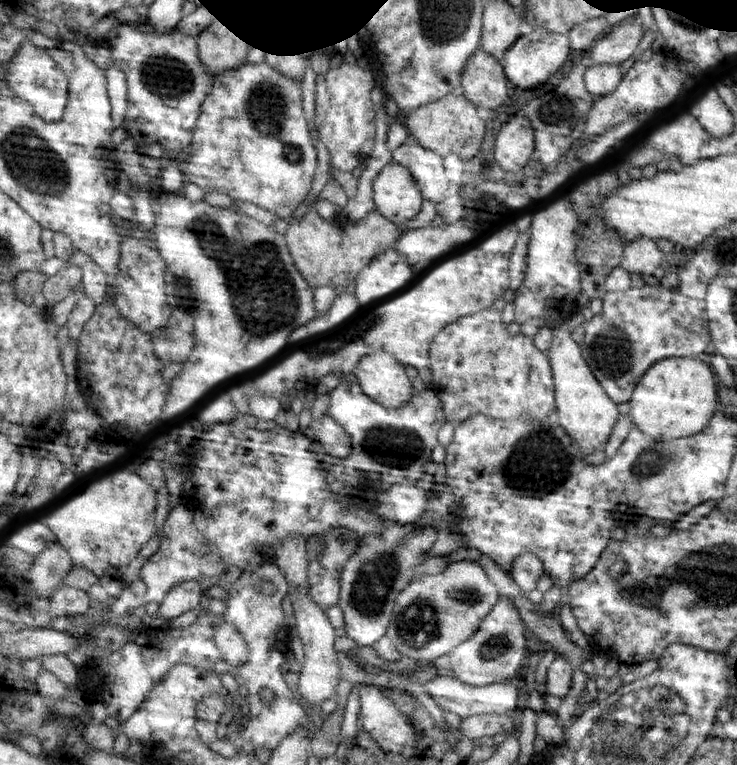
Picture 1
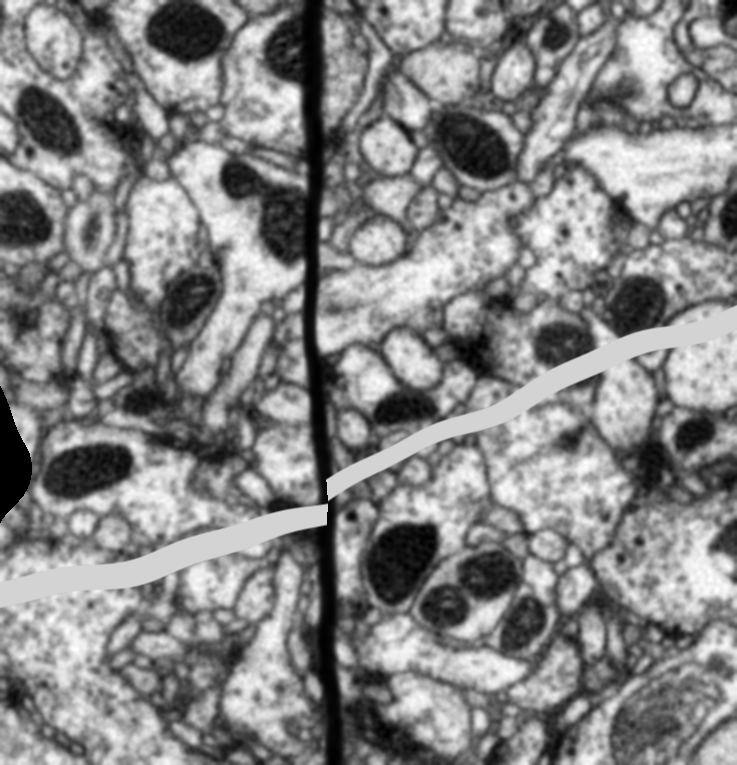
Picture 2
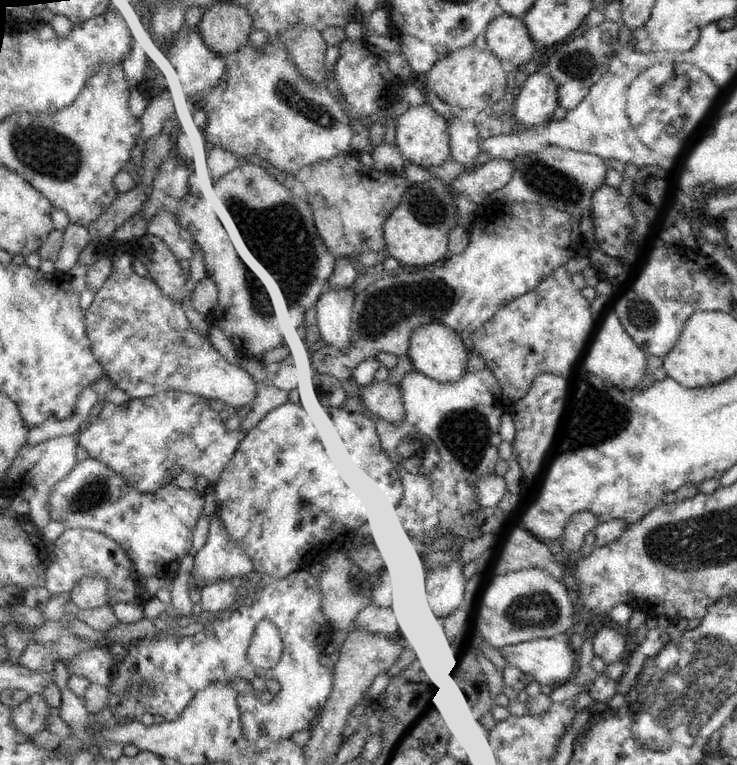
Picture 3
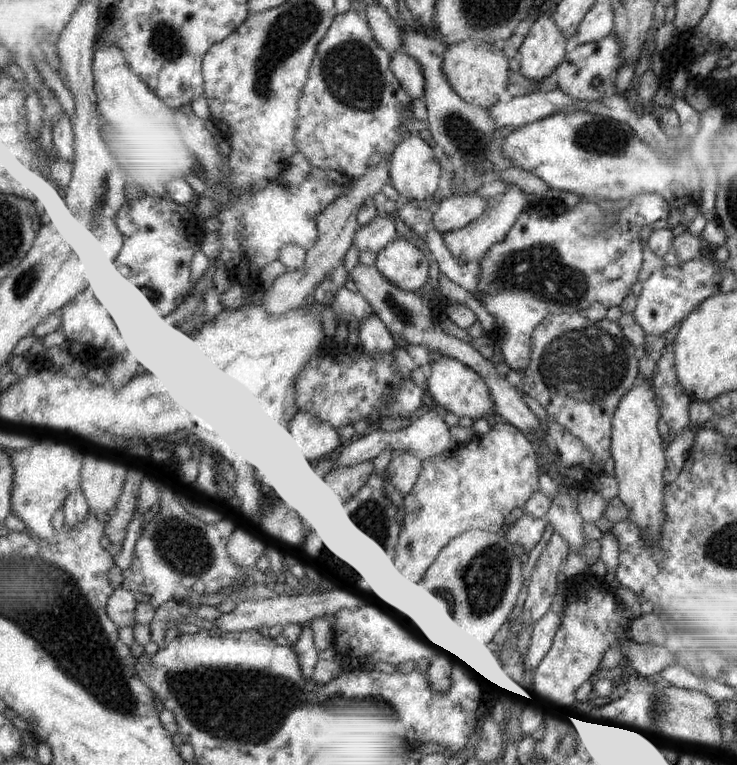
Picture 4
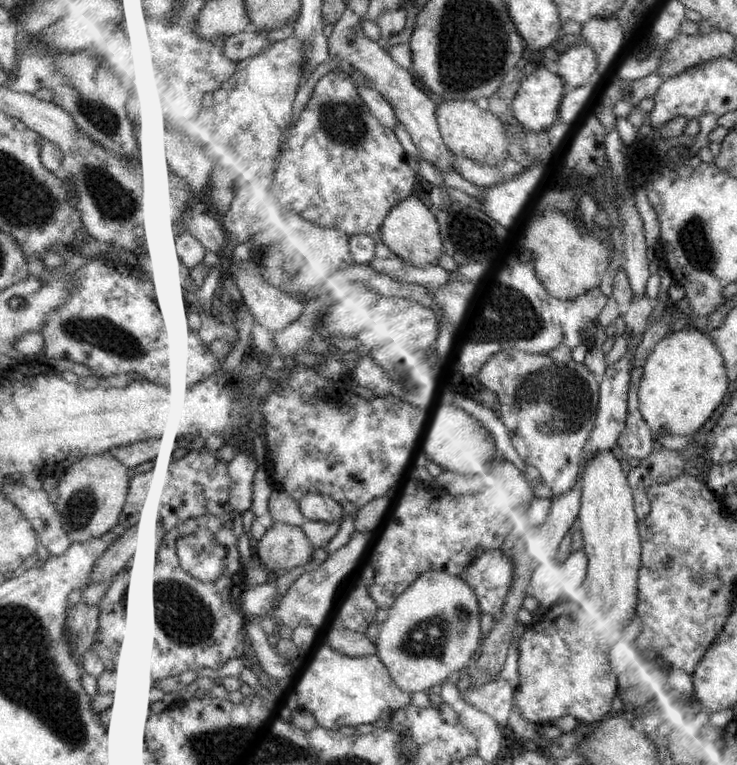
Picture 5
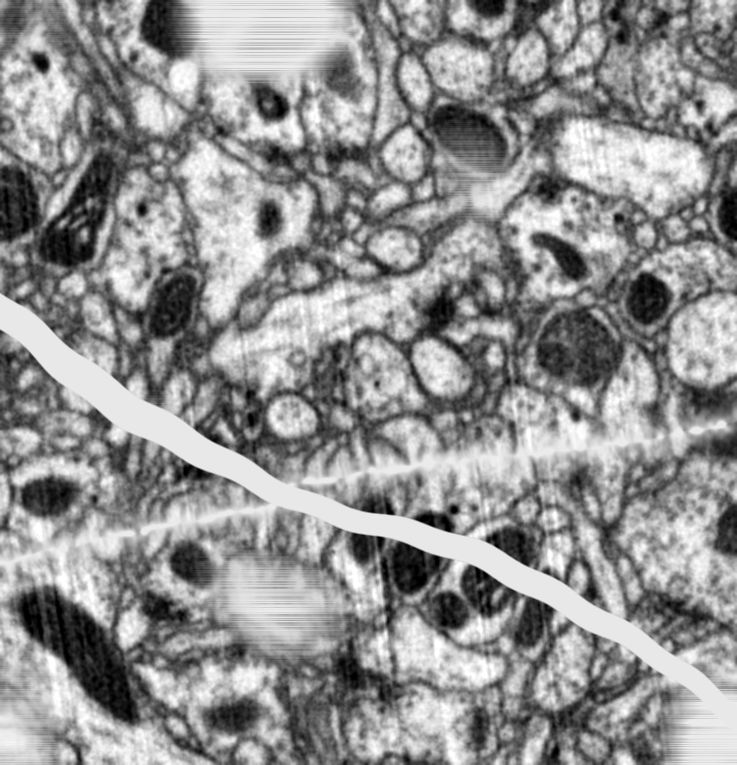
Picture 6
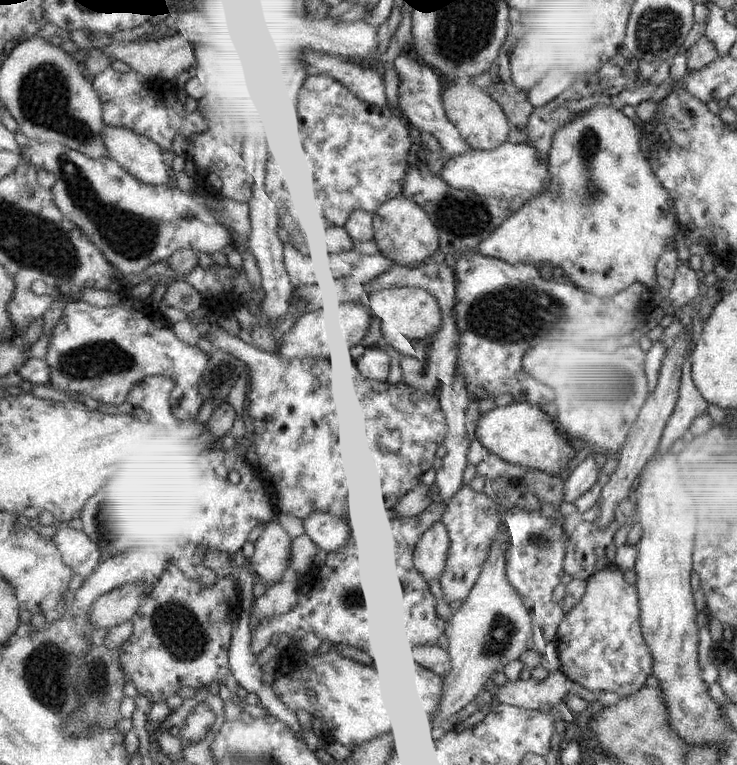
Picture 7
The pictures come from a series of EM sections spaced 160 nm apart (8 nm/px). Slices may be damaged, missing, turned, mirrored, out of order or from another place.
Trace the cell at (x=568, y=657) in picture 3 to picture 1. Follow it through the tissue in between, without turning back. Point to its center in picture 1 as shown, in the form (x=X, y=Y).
(x=450, y=694)

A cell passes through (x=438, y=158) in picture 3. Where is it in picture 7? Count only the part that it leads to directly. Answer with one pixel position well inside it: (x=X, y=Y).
(x=405, y=232)

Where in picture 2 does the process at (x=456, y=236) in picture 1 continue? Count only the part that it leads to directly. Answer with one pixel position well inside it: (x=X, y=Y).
(x=390, y=196)

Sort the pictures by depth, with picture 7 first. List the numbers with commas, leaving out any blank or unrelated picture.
7, 5, 4, 6, 2, 1, 3

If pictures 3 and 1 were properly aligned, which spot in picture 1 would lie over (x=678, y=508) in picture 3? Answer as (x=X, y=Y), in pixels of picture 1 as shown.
(x=633, y=555)

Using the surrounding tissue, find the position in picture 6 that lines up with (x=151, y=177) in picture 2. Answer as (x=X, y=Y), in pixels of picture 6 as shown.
(x=141, y=172)

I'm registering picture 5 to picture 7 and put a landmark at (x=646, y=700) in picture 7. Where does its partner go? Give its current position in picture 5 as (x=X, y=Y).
(x=603, y=732)

